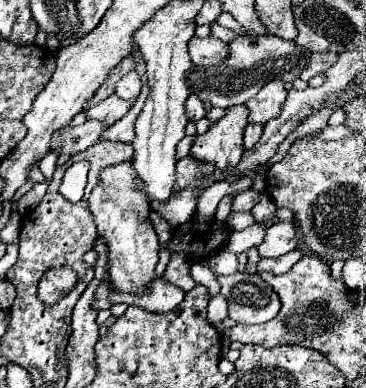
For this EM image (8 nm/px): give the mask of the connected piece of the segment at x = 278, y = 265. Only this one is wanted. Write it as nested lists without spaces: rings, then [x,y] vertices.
[[[294,249],[294,251],[282,255],[282,257],[278,257],[278,259],[260,259],[260,263],[258,263],[258,273],[260,273],[260,271],[270,271],[270,273],[274,273],[274,275],[288,273],[290,267],[292,267],[294,263],[298,263],[298,259],[302,259],[302,257],[304,257],[304,253],[302,253],[300,249]]]

